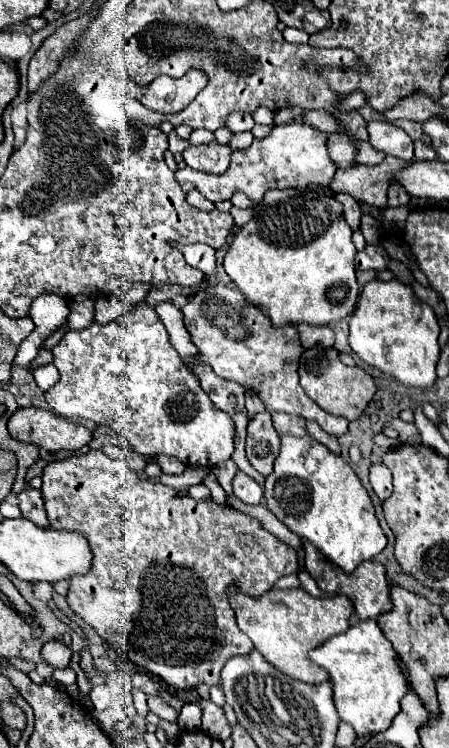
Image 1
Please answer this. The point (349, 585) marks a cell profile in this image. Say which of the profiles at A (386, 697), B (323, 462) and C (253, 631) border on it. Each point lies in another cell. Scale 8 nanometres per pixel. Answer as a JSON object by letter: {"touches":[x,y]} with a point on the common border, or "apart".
{"A":{"touches":[366,619]},"B":{"touches":[330,559]},"C":{"touches":[344,595]}}

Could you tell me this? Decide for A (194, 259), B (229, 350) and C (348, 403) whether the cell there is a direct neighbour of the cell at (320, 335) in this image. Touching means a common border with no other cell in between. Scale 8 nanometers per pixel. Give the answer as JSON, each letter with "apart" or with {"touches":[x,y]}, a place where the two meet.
{"A":"apart","B":{"touches":[299,337]},"C":{"touches":[319,346]}}

